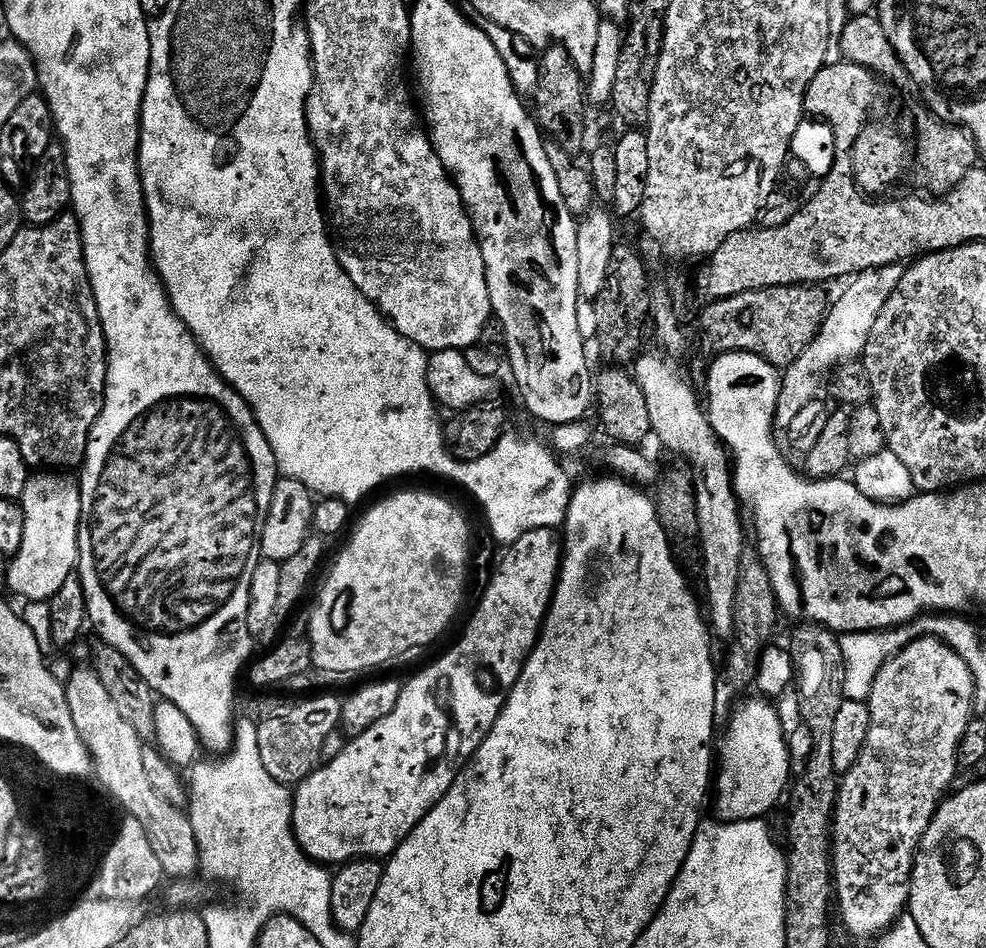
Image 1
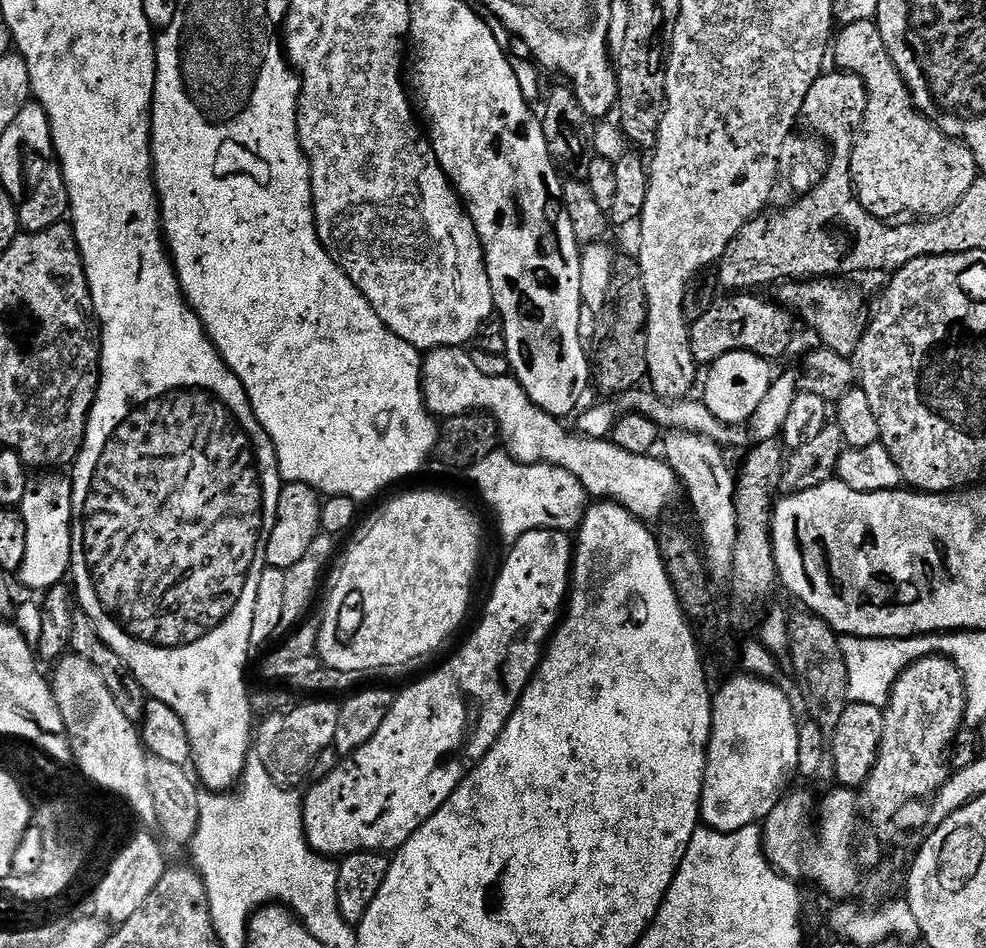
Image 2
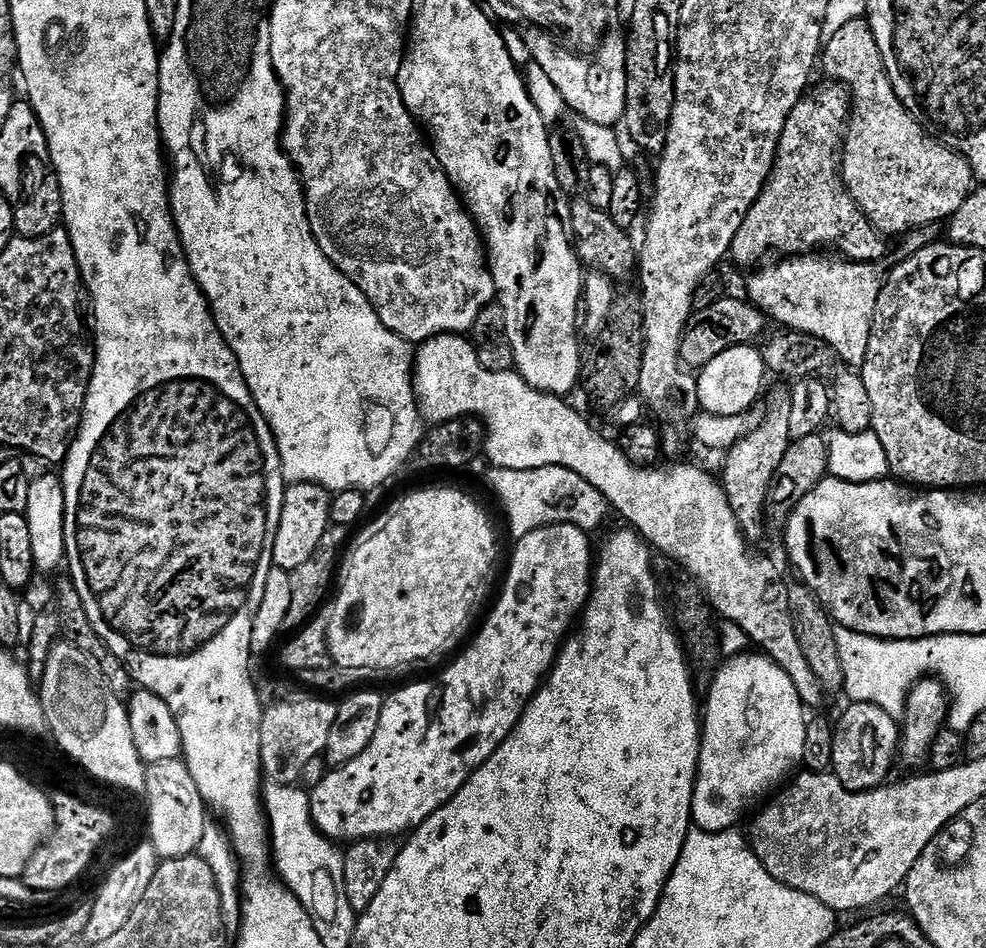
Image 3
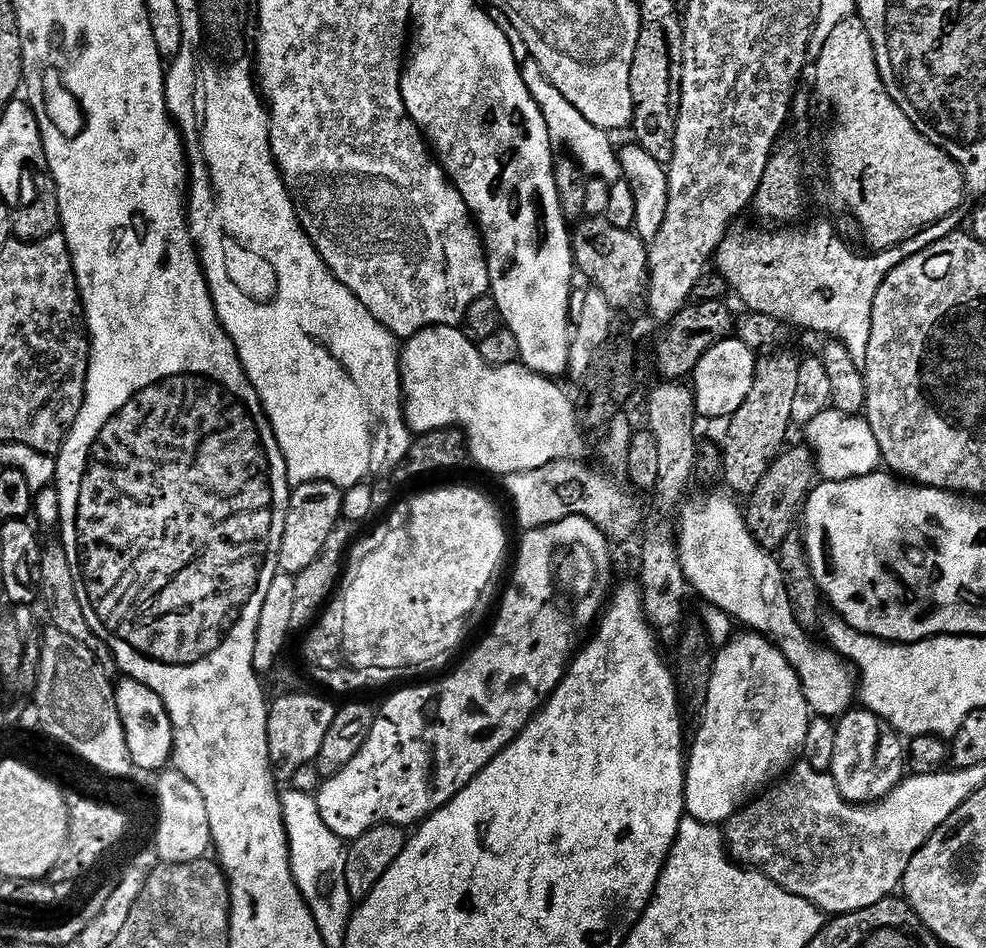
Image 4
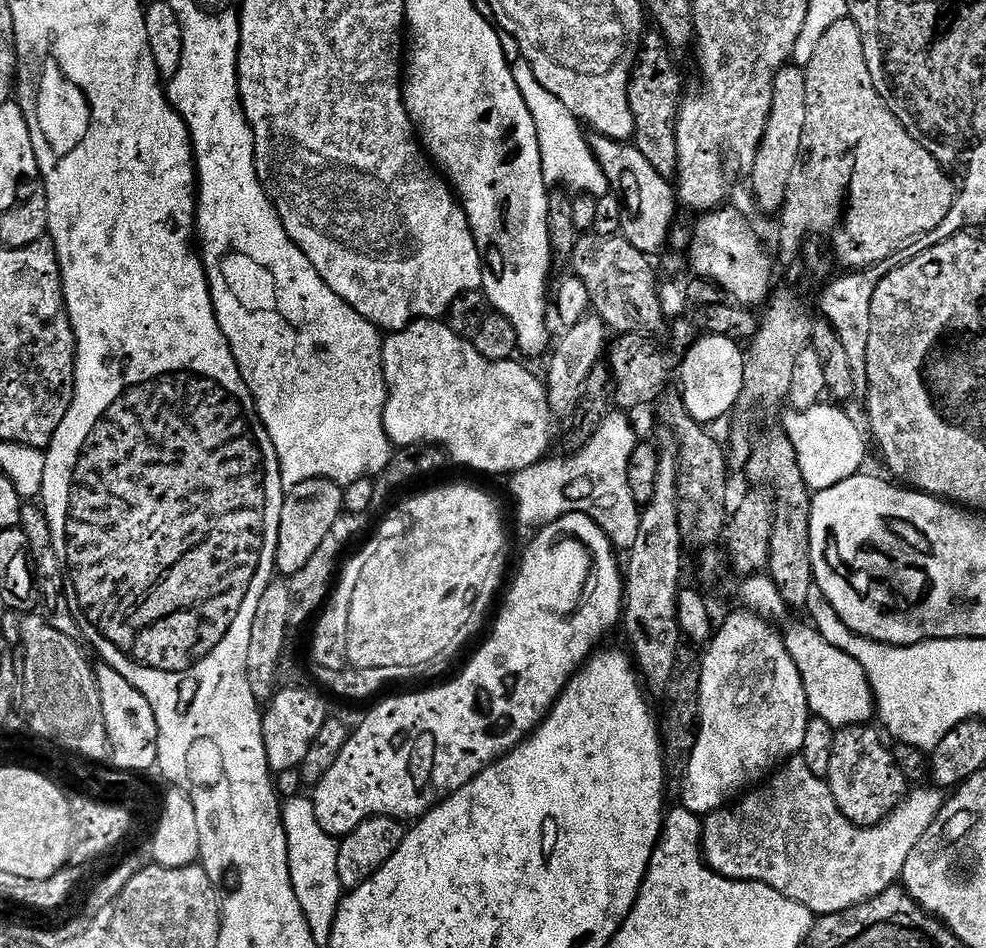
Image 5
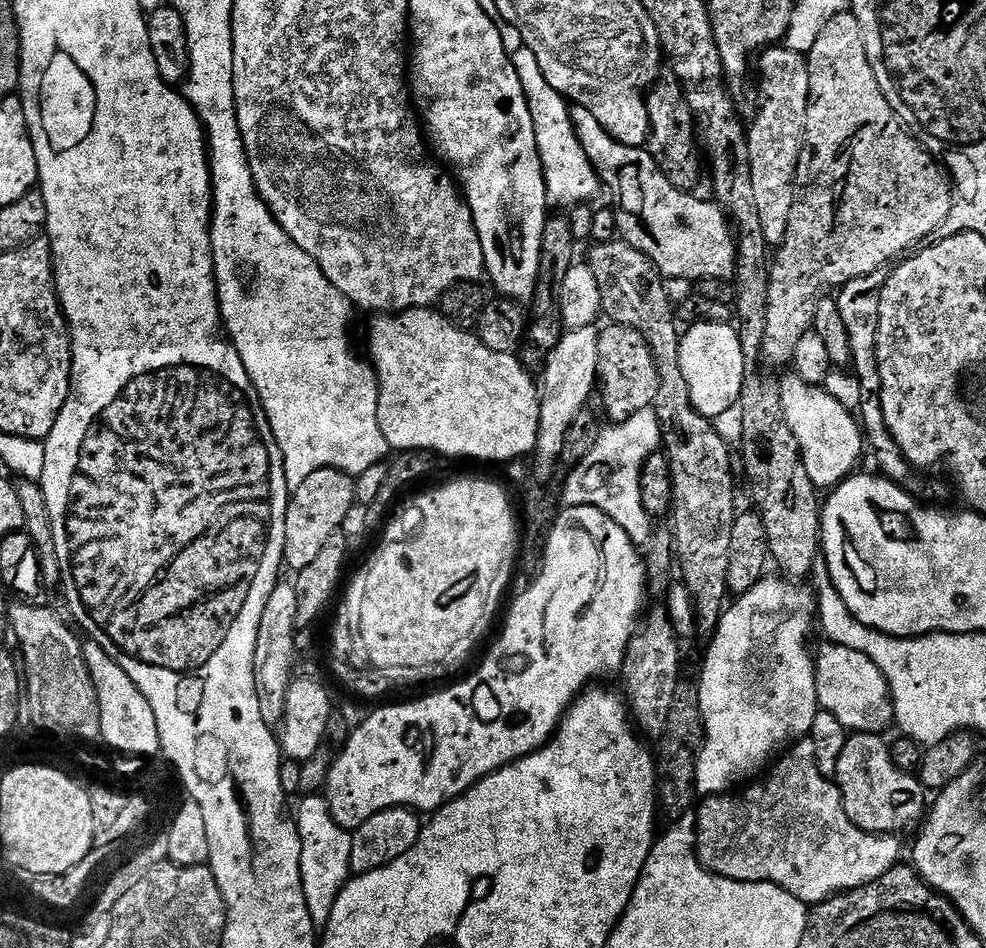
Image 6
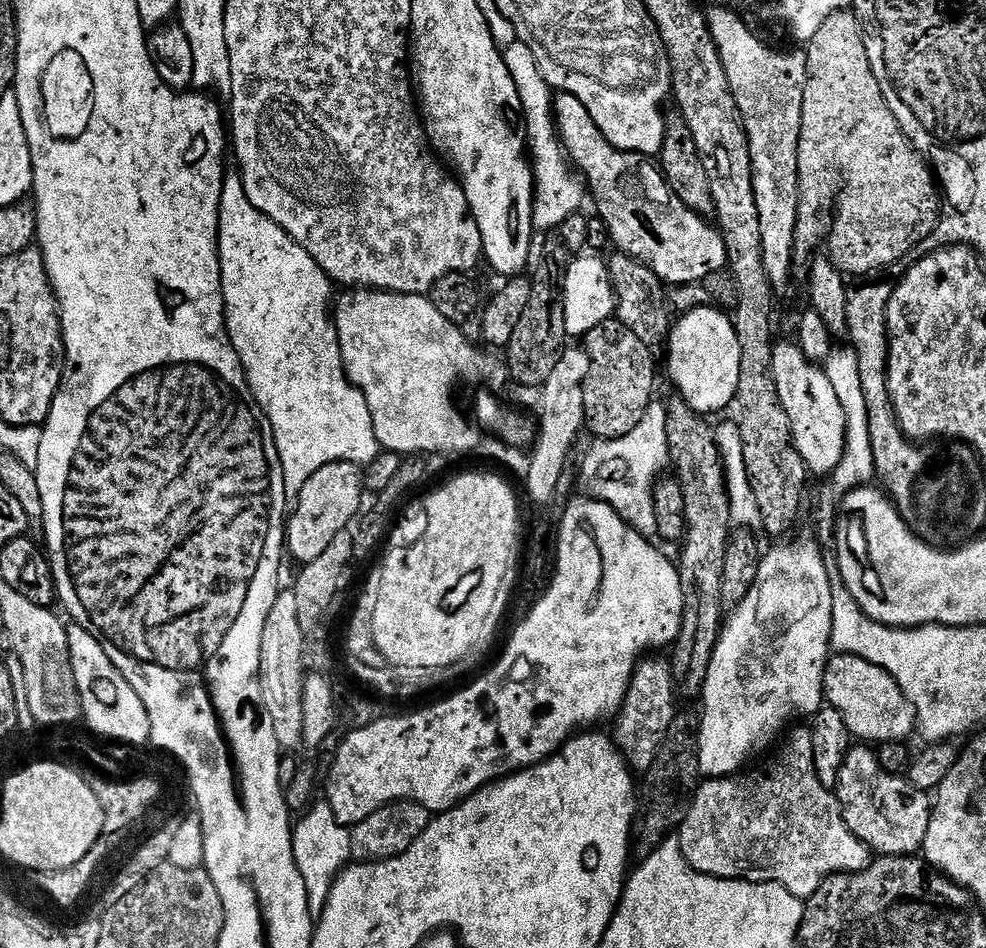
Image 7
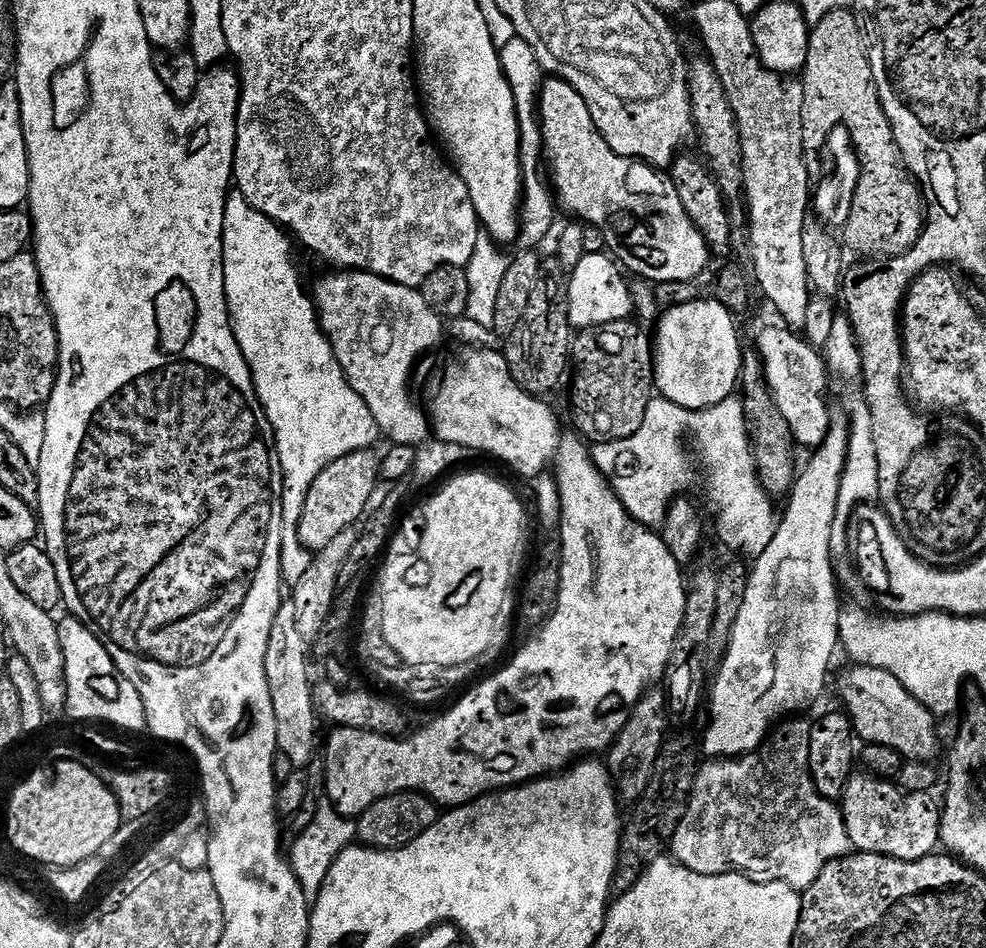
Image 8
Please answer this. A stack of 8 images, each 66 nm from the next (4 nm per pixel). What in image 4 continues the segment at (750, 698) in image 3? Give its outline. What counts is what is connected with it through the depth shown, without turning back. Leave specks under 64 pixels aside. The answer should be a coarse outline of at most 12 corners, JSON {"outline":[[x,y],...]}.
{"outline":[[767,636],[716,653],[684,806],[723,825],[797,763],[810,709]]}

